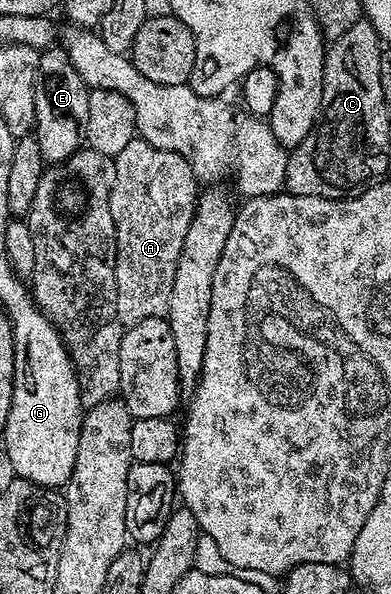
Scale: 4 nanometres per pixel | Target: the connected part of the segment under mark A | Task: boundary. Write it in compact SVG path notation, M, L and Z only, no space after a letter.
M138 138L131 140L121 154L113 157L115 181L111 191L111 213L115 223L115 277L117 278L117 318L125 326L145 318L166 317L169 298L173 298L173 278L177 274L177 258L185 246L189 222L195 217L195 202L201 191L189 162L181 154L157 150Z

